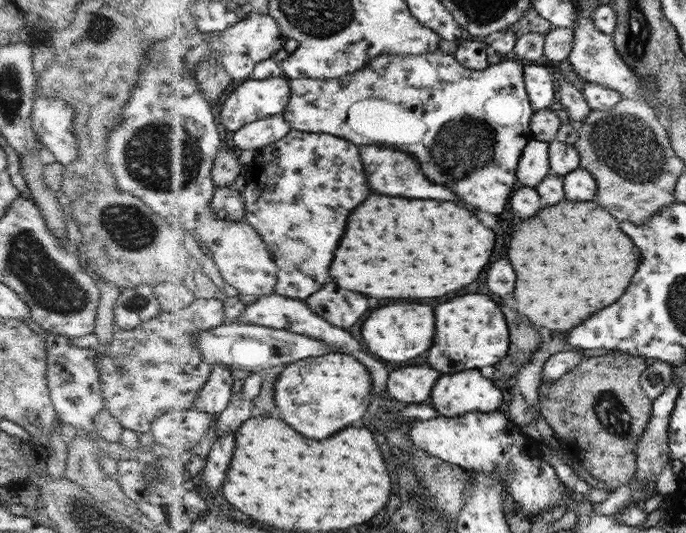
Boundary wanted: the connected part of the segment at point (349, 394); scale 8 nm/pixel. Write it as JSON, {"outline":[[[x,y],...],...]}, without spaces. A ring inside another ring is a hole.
{"outline":[[[330,353],[328,356],[305,358],[284,370],[280,378],[278,404],[284,412],[284,420],[308,438],[324,440],[344,430],[346,426],[362,420],[370,410],[375,390],[374,378],[370,386],[370,368],[358,358],[346,353]]]}

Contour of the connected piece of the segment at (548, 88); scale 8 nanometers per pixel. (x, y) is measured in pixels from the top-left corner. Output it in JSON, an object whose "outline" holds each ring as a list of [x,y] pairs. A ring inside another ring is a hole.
{"outline":[[[526,63],[523,73],[526,75],[527,94],[534,112],[549,108],[550,104],[553,104],[554,96],[557,96],[557,86],[554,86],[554,80],[544,68],[544,64]]]}

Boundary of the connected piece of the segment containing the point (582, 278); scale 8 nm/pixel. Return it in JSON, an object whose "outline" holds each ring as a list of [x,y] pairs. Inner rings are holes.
{"outline":[[[568,201],[560,202],[560,204],[556,204],[556,206],[548,206],[548,208],[540,210],[536,216],[532,216],[530,220],[522,222],[522,224],[518,226],[518,230],[514,232],[512,240],[510,240],[508,260],[512,262],[512,266],[516,266],[516,276],[520,278],[520,282],[516,282],[516,294],[514,294],[514,298],[516,298],[516,302],[518,302],[518,310],[520,310],[524,316],[528,316],[528,320],[534,322],[534,324],[540,324],[540,326],[544,326],[544,328],[550,328],[552,332],[567,332],[571,328],[574,328],[574,326],[582,324],[582,322],[584,322],[588,316],[592,316],[594,312],[598,312],[598,310],[602,310],[602,308],[606,308],[606,306],[610,306],[610,304],[614,304],[614,302],[619,300],[620,296],[626,292],[628,284],[631,284],[630,280],[632,280],[632,274],[638,272],[638,266],[642,263],[642,255],[640,254],[639,248],[636,247],[635,244],[632,244],[632,240],[620,230],[620,222],[618,222],[612,214],[608,214],[602,206],[598,206],[596,202]]]}

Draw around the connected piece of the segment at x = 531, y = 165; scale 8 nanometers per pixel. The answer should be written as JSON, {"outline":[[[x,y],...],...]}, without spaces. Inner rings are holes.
{"outline":[[[532,139],[523,150],[519,164],[521,186],[535,188],[548,174],[548,142]]]}

